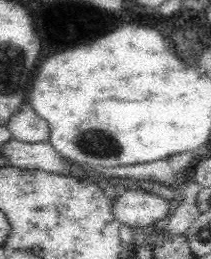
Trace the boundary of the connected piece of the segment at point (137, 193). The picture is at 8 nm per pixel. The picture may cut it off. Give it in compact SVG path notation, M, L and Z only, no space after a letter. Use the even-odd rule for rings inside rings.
M127 189L121 191L121 196L113 201L114 216L122 223L122 225L140 232L152 226L154 223L157 223L157 221L169 217L171 209L172 205L169 200L154 194L153 192L147 192L142 189Z

